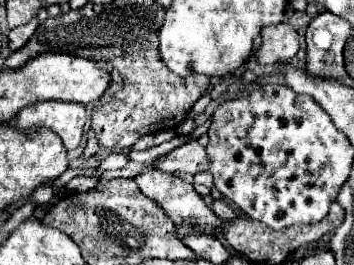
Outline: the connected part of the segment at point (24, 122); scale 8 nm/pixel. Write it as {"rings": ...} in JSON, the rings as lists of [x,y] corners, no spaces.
{"rings":[[[42,101],[42,105],[28,105],[18,113],[16,127],[22,131],[34,127],[48,127],[60,135],[66,149],[76,149],[82,141],[82,127],[86,123],[84,105],[70,101]]]}

